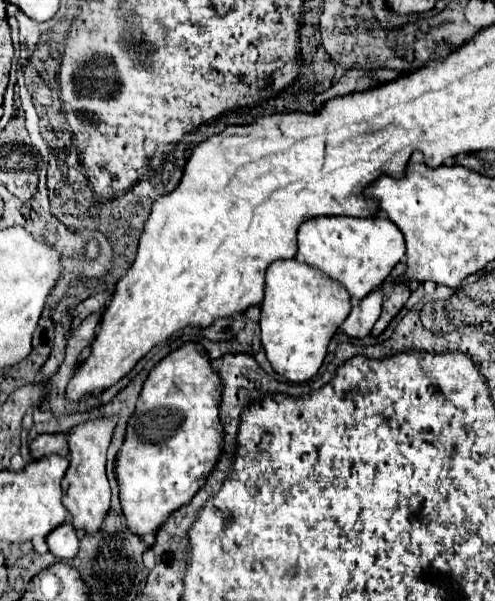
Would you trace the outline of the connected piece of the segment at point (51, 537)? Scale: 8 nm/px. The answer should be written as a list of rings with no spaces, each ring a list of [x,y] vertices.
[[[65,521],[59,529],[53,529],[47,535],[47,545],[49,551],[59,559],[59,561],[69,561],[77,555],[79,551],[79,539],[75,535],[75,529],[69,521]]]

